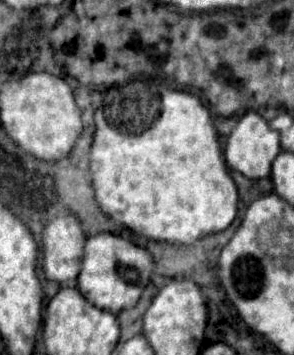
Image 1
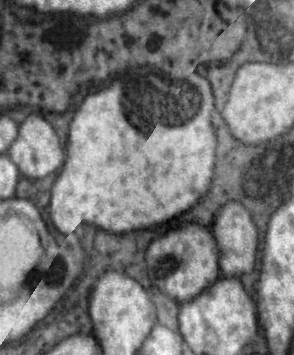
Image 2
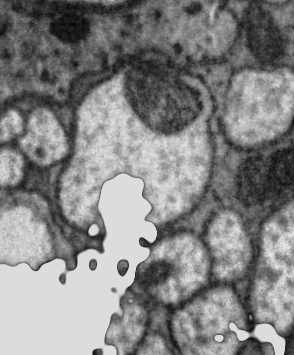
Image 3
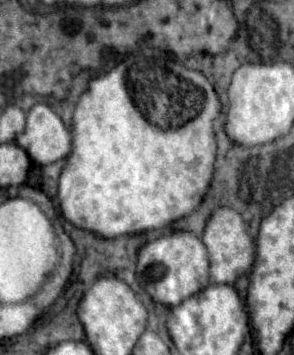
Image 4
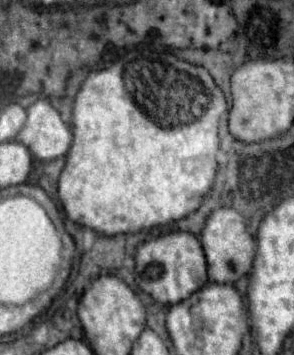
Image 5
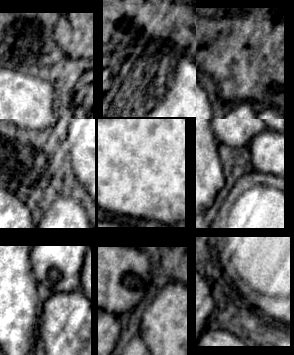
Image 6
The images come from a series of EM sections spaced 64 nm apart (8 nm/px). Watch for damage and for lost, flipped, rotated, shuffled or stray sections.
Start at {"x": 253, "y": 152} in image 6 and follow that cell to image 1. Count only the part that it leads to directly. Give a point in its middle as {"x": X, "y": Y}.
{"x": 293, "y": 176}

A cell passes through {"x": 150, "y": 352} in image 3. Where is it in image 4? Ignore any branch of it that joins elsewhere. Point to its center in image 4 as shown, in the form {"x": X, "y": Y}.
{"x": 150, "y": 353}

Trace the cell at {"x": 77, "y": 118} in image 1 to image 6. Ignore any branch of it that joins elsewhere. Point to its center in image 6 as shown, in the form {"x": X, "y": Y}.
{"x": 17, "y": 108}

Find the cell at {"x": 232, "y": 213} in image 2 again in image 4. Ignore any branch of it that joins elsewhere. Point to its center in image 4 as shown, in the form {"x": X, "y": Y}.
{"x": 232, "y": 251}

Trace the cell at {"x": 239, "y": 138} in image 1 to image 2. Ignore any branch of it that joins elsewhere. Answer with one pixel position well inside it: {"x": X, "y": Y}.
{"x": 37, "y": 153}

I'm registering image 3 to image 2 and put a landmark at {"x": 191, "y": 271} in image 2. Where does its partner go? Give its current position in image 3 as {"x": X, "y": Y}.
{"x": 184, "y": 279}

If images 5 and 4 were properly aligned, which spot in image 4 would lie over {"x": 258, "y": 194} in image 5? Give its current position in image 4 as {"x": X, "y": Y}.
{"x": 258, "y": 194}

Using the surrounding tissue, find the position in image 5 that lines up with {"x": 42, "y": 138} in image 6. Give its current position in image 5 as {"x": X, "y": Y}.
{"x": 247, "y": 148}

